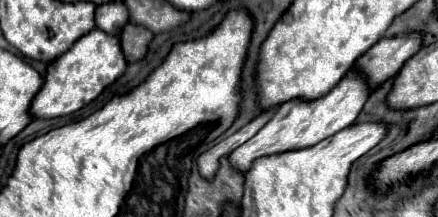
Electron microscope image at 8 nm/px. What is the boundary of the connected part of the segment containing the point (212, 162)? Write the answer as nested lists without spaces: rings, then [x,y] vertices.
[[[268,110],[268,112],[264,112],[264,114],[258,114],[252,122],[248,122],[248,124],[246,124],[244,128],[240,128],[236,134],[228,136],[226,140],[218,142],[218,144],[212,146],[210,150],[202,152],[202,154],[198,156],[198,174],[200,174],[204,180],[210,182],[210,180],[216,176],[216,170],[218,170],[218,166],[220,166],[220,158],[226,156],[228,152],[232,152],[234,148],[242,146],[246,140],[250,140],[250,138],[272,118],[274,112],[276,112],[276,110]]]

